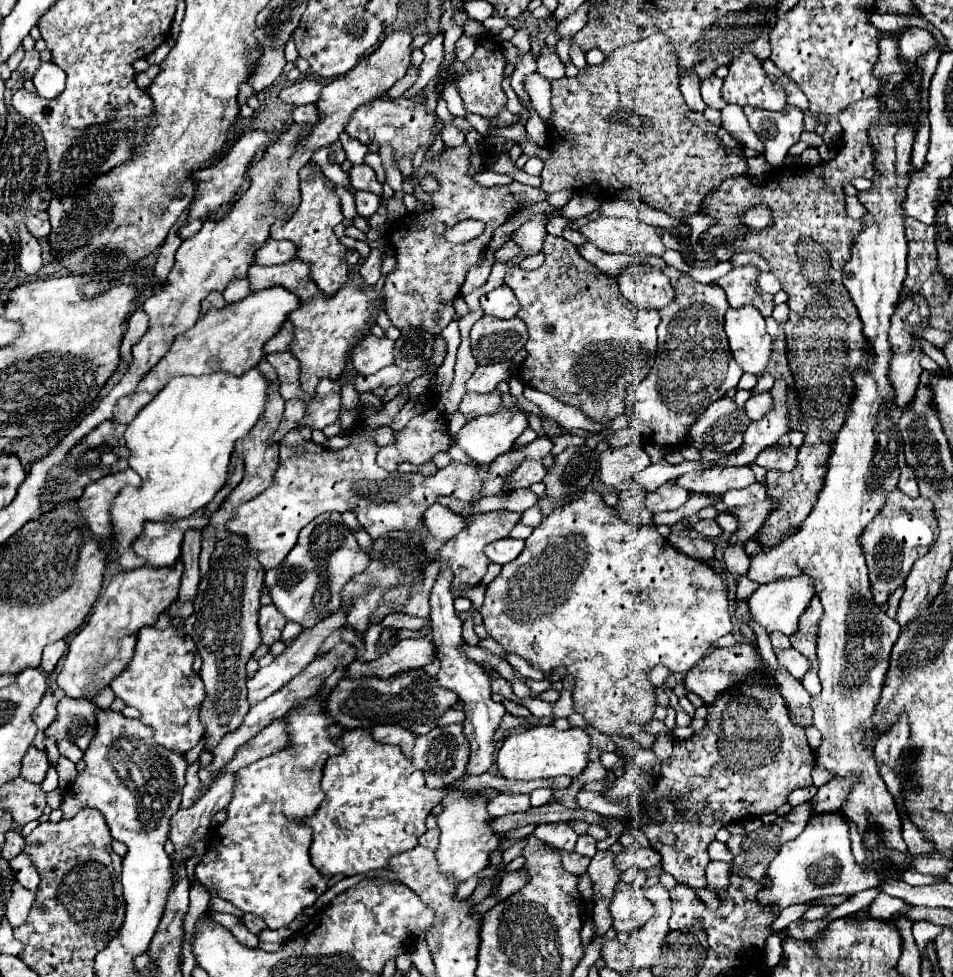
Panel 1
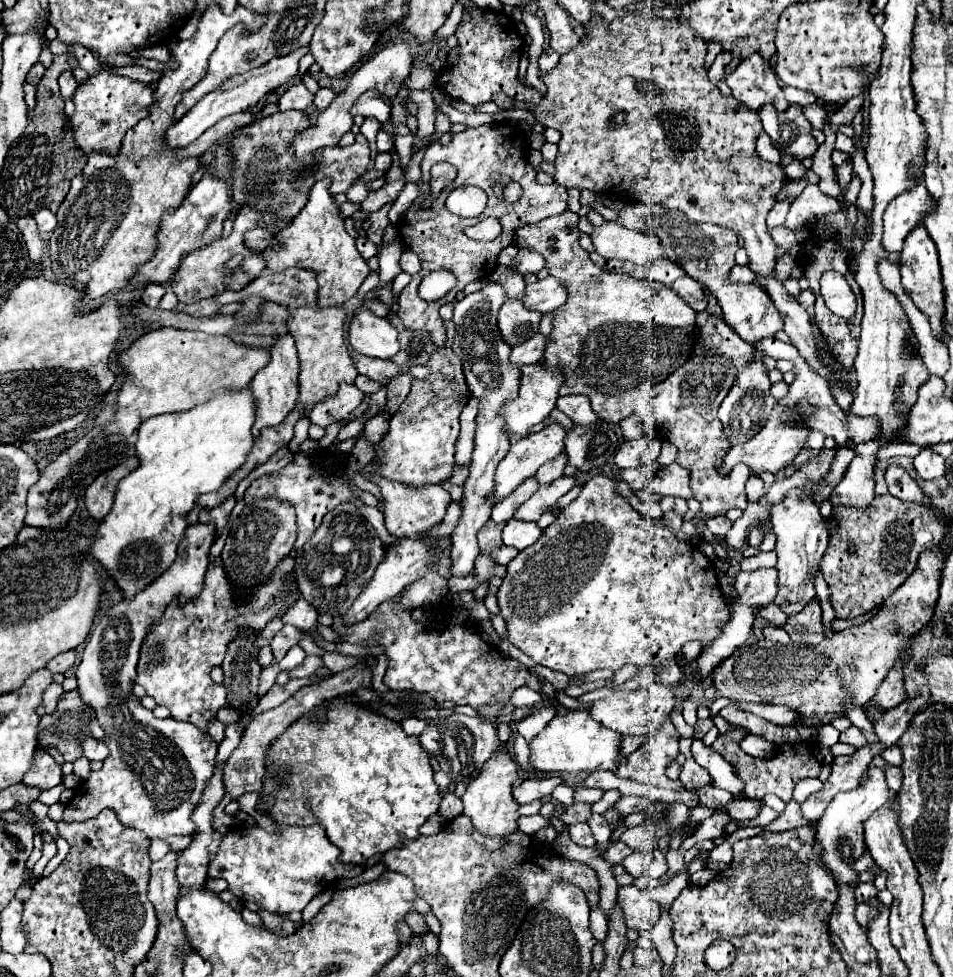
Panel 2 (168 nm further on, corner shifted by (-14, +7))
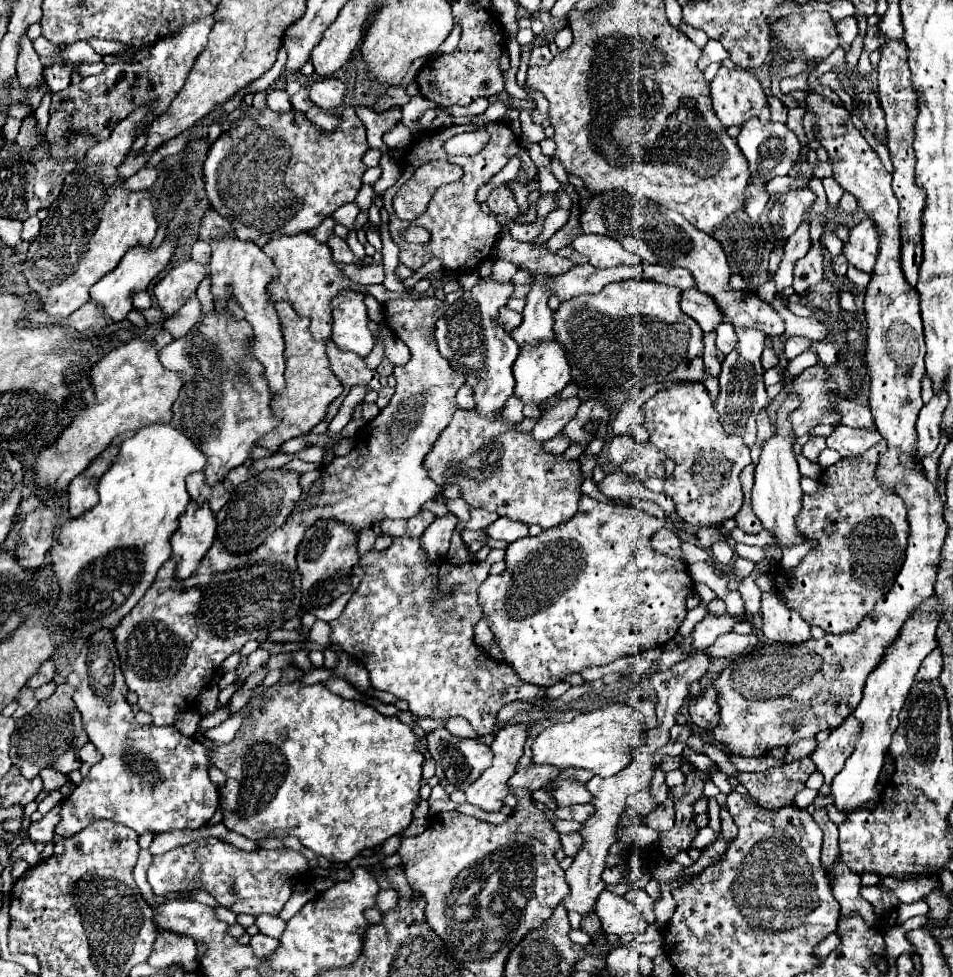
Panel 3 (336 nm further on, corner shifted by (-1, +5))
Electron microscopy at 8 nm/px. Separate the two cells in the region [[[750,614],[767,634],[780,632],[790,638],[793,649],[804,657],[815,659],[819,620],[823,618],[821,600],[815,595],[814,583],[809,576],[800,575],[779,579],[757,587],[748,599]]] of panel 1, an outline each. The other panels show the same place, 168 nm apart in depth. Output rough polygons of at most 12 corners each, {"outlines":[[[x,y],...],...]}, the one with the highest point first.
{"outlines":[[[806,575],[759,585],[748,599],[767,634],[792,638],[809,606]],[[813,594],[799,616],[793,649],[815,659],[821,600]]]}

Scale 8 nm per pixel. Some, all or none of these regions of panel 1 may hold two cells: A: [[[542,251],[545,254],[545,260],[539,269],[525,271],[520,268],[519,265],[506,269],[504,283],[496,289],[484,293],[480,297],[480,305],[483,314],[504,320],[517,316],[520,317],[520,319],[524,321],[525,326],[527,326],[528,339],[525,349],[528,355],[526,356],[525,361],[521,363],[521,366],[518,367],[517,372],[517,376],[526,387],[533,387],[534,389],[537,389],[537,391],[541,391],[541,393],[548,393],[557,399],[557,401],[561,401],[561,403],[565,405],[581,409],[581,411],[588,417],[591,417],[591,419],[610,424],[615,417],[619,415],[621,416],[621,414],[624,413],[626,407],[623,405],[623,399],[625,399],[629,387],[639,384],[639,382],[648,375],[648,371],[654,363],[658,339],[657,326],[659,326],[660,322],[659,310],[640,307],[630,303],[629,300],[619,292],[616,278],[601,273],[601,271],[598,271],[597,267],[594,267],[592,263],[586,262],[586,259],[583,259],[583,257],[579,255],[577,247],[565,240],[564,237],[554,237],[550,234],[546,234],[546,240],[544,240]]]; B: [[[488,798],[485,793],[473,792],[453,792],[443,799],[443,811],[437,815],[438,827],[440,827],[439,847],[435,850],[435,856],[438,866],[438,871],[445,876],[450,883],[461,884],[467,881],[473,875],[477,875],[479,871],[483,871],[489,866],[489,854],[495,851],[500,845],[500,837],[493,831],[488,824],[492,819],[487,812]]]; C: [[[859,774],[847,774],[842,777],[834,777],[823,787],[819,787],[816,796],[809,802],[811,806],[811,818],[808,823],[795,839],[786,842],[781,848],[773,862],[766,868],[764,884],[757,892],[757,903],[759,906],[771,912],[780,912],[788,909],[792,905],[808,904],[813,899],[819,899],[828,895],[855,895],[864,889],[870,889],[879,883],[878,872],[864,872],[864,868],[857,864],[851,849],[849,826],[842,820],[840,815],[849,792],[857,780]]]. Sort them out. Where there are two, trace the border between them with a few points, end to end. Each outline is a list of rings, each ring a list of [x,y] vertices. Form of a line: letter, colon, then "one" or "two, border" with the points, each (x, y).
A: two, border (503, 284), (512, 291), (517, 299), (519, 308), (515, 313), (516, 315)
B: one
C: two, border (839, 812), (825, 811), (811, 816)

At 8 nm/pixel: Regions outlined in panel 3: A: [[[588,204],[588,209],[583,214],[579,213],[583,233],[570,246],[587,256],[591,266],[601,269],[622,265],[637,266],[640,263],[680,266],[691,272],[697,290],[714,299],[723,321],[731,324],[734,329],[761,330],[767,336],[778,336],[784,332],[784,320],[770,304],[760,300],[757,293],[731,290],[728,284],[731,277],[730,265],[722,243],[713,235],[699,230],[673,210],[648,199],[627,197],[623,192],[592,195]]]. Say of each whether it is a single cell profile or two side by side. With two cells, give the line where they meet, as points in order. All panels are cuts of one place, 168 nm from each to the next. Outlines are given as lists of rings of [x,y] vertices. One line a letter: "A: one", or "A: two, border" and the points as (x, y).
A: two, border (583, 233), (609, 235), (628, 250), (634, 252), (641, 262)

